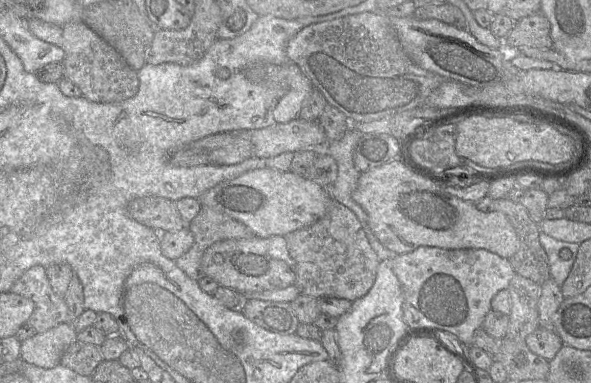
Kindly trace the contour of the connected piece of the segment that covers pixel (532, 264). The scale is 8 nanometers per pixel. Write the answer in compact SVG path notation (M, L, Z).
M487 195L476 206L483 212L497 211L505 214L515 228L520 248L509 259L516 274L539 284L551 279L548 255L540 241L540 225L521 203L515 203L509 198L492 199Z

